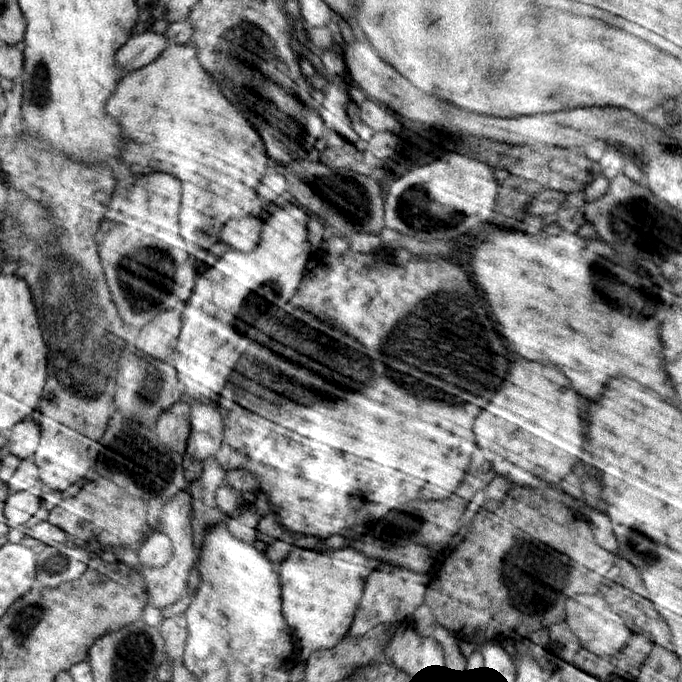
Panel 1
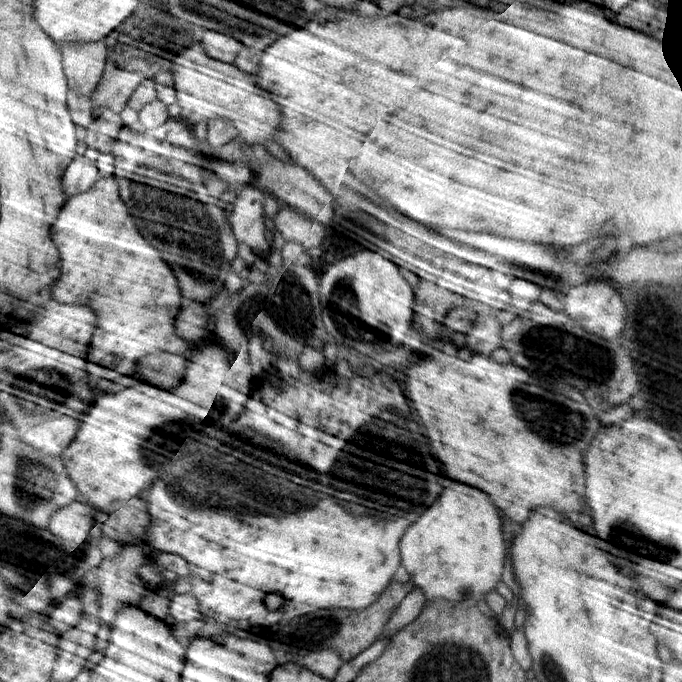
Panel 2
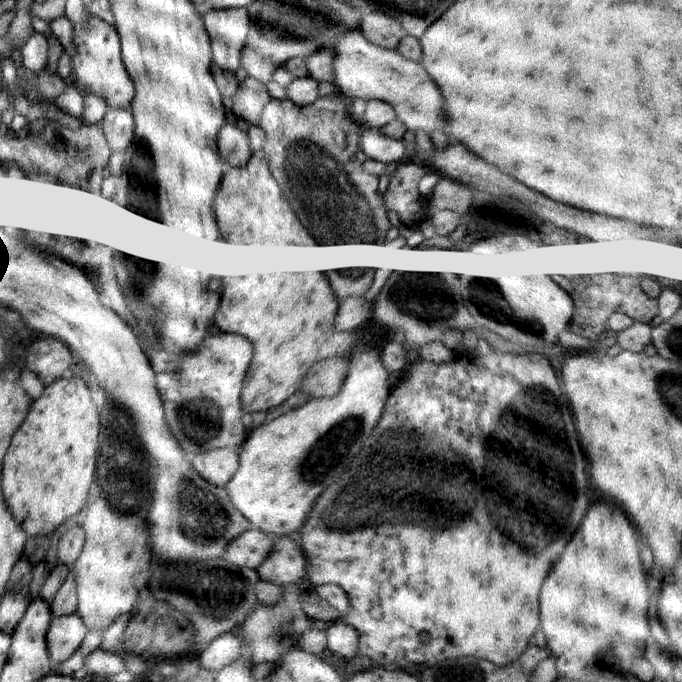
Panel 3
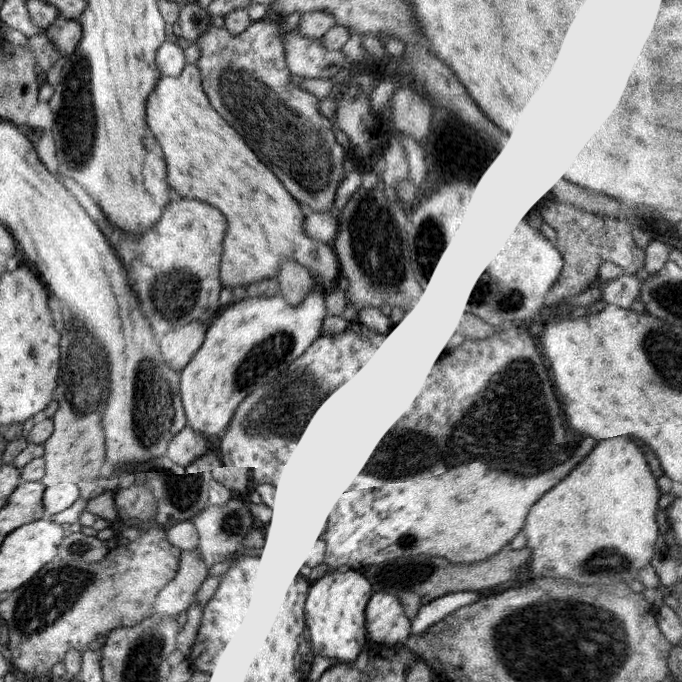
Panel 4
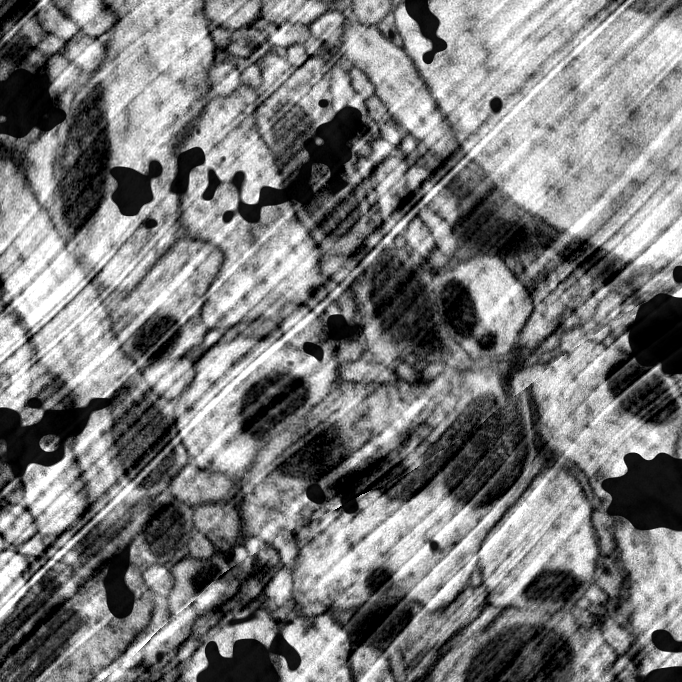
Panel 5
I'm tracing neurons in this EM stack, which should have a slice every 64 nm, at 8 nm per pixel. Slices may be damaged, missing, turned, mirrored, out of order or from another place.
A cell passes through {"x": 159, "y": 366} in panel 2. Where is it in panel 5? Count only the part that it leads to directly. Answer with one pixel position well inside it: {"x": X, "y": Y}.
{"x": 302, "y": 328}

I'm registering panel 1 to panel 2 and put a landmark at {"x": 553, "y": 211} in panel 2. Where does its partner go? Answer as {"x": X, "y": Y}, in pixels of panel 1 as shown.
{"x": 628, "y": 76}

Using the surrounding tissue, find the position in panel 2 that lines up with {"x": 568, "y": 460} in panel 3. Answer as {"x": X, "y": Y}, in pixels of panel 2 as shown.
{"x": 421, "y": 464}

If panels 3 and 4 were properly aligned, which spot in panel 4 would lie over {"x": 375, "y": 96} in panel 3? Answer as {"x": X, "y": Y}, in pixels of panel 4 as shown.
{"x": 307, "y": 9}

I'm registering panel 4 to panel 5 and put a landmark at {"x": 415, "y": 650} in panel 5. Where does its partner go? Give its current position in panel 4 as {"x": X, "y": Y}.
{"x": 432, "y": 599}

